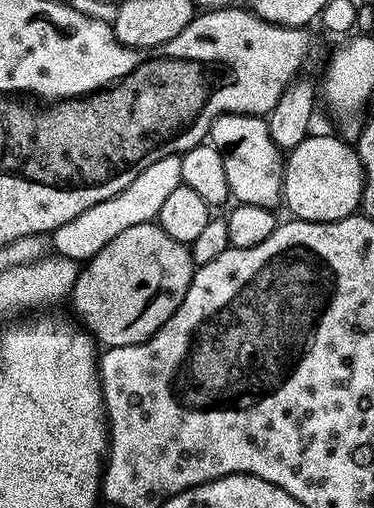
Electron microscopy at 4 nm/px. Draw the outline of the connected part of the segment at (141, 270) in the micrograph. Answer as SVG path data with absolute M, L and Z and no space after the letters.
M159 223L135 224L122 230L118 238L110 241L97 256L93 256L79 269L70 299L76 307L77 314L80 315L79 323L97 345L105 349L128 350L149 340L176 313L182 298L186 298L186 290L192 281L193 271L191 251L165 234L160 229Z

